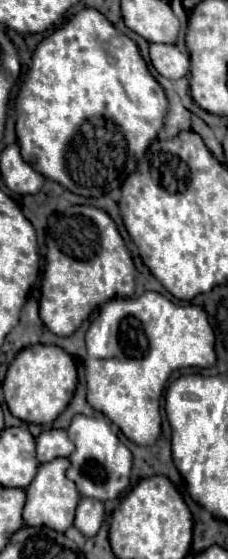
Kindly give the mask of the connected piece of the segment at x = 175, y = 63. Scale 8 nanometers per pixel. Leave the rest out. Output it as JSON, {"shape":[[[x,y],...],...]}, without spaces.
{"shape":[[[153,43],[151,45],[151,63],[167,79],[181,79],[189,73],[189,55],[181,53],[175,45]]]}

